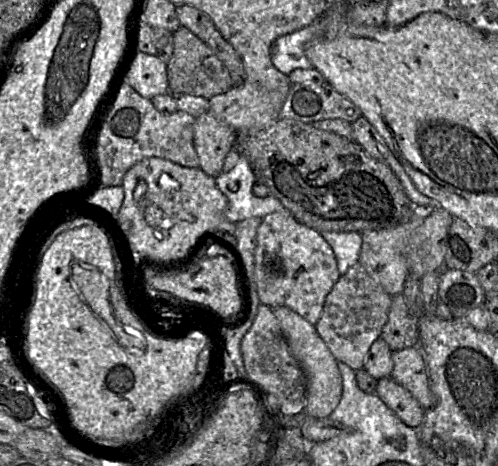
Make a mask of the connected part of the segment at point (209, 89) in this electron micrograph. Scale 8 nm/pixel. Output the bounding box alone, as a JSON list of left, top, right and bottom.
[167,26,233,100]

